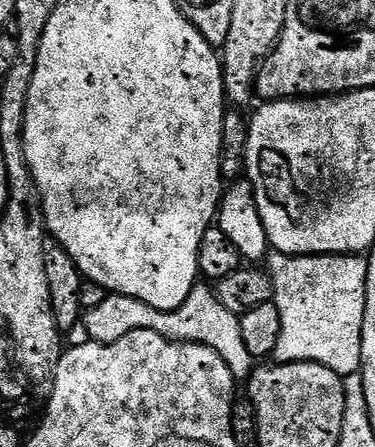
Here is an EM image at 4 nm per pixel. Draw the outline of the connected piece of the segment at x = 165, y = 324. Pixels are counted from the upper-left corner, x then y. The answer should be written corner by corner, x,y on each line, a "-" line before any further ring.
198,284
193,287
191,296
179,308
174,310
160,310
151,308
131,296
109,294
94,310
86,309
83,314
83,328
90,339
103,344
111,344
115,340
123,340
136,330
150,330
159,332
159,336
171,342
190,342
200,346
209,346
229,365
234,379
248,380
253,377
255,360
247,352
247,345
243,342
243,328
238,315
227,312
223,304
217,299
216,289
208,285

